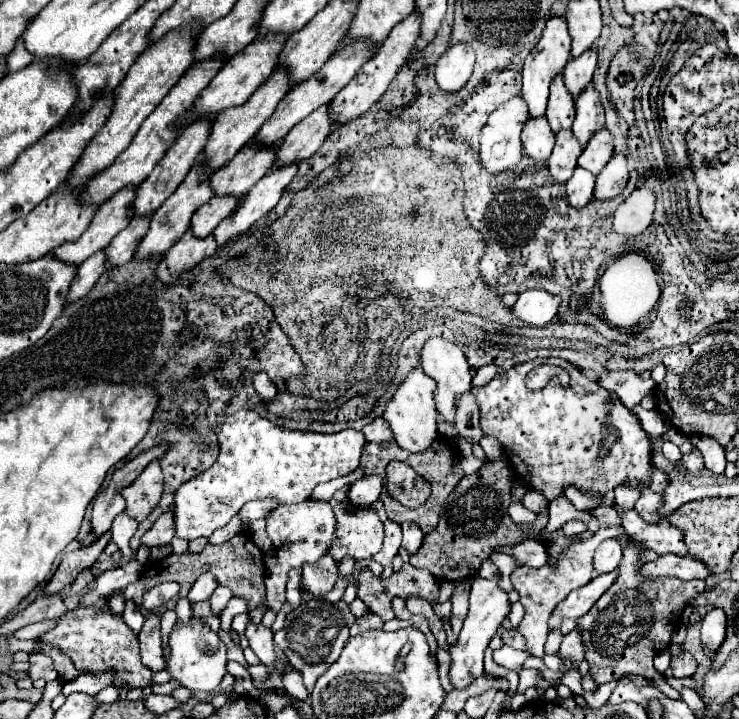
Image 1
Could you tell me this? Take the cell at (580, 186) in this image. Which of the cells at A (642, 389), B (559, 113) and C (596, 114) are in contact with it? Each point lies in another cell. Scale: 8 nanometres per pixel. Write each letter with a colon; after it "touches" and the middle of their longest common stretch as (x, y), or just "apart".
A: apart
B: apart
C: apart

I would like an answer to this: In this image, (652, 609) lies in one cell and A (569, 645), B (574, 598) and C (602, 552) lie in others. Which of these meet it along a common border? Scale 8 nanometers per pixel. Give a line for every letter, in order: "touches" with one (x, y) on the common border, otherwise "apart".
A: touches (582, 641)
B: touches (614, 580)
C: touches (620, 559)

